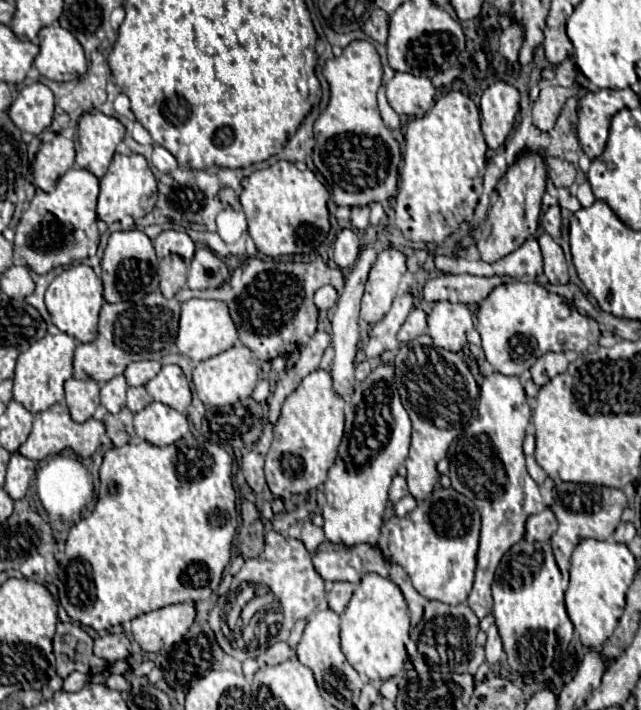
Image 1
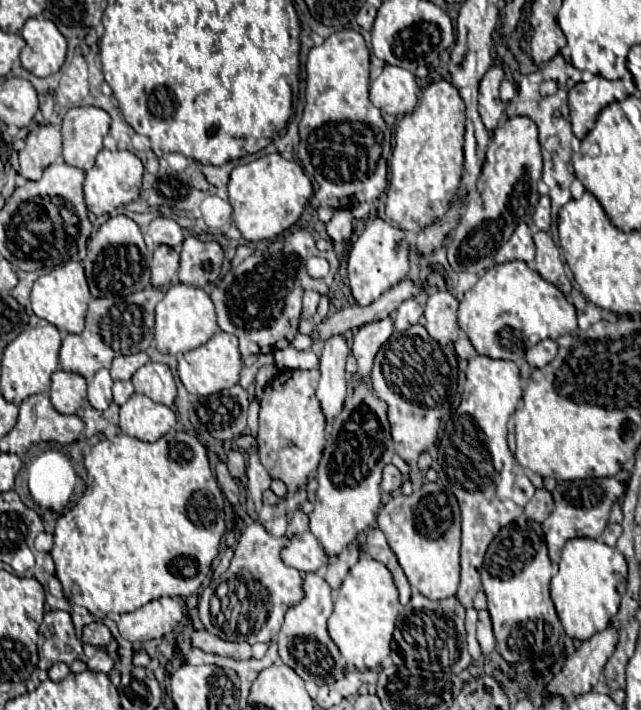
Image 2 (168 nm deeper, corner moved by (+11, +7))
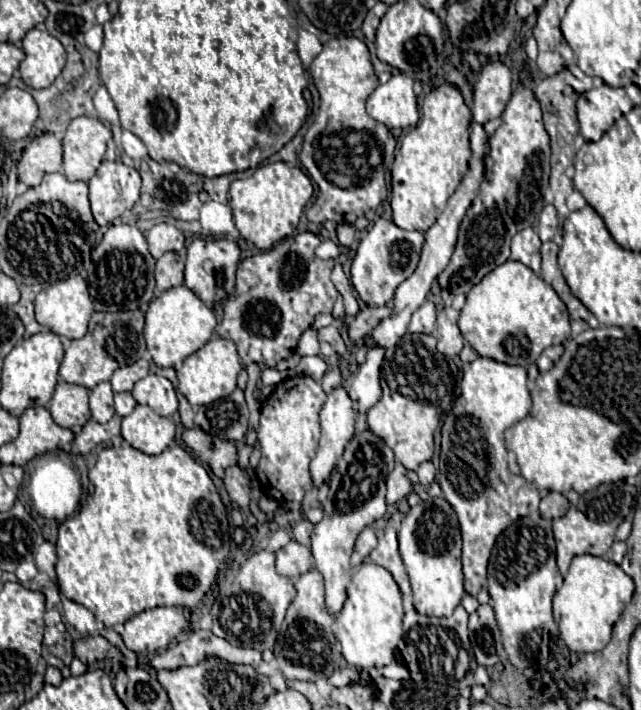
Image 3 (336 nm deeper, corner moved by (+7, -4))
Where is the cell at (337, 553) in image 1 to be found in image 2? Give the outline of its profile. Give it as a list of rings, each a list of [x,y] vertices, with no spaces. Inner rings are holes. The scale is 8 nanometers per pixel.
[[[301,533],[289,537],[289,543],[281,549],[281,561],[289,567],[295,567],[299,571],[317,571],[329,563],[329,557],[321,549],[319,541],[313,537],[313,533]]]

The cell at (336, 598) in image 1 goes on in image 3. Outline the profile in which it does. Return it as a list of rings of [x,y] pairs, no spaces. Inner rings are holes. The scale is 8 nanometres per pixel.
[[[369,526],[369,528],[365,528],[365,530],[359,534],[359,538],[357,538],[355,552],[353,552],[353,556],[351,556],[351,566],[361,564],[361,562],[371,554],[371,550],[375,548],[375,544],[377,544],[377,536],[375,536],[375,530]]]

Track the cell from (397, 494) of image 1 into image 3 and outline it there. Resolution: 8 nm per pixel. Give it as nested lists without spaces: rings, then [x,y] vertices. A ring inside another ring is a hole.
[[[395,464],[395,470],[387,476],[387,504],[397,504],[411,492],[411,482],[407,470],[401,464]]]

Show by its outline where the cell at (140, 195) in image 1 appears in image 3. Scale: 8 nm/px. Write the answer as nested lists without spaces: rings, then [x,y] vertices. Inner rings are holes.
[[[119,160],[101,162],[97,174],[89,180],[89,202],[95,222],[105,226],[125,210],[131,210],[139,200],[139,188],[141,176],[135,168]]]

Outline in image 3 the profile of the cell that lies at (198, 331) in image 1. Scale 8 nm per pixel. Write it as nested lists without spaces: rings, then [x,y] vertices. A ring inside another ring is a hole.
[[[187,286],[171,288],[169,292],[159,294],[145,312],[145,342],[153,362],[161,368],[179,366],[199,348],[203,348],[217,326],[217,318],[209,306],[205,306]]]

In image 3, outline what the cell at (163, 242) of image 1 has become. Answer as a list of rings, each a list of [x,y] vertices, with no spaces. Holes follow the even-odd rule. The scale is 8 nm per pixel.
[[[165,222],[153,226],[147,232],[147,242],[149,242],[149,252],[153,258],[161,258],[165,252],[185,250],[183,232],[171,224],[165,224]]]

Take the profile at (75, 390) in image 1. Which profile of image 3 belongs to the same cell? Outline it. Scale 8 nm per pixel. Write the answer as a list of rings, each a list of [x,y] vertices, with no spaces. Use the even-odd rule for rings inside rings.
[[[59,380],[55,394],[51,398],[49,412],[53,420],[63,428],[83,426],[91,418],[89,404],[87,404],[87,390],[77,384]]]

